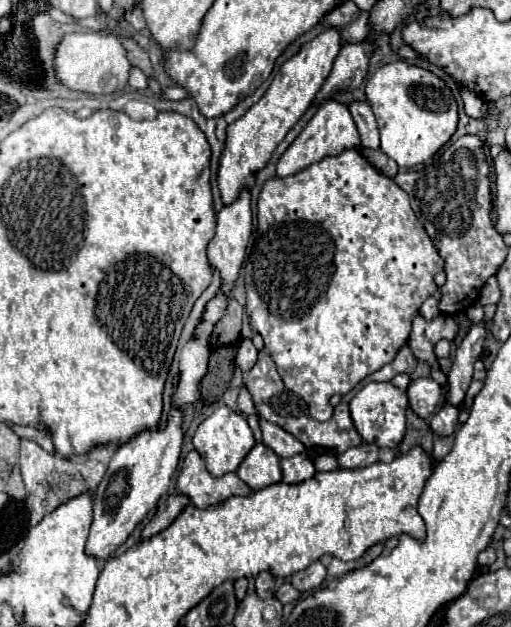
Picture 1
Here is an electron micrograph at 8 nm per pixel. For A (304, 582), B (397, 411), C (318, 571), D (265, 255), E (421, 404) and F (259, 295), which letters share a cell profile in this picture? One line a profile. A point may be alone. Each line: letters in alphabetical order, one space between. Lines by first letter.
A C
B
D F
E

